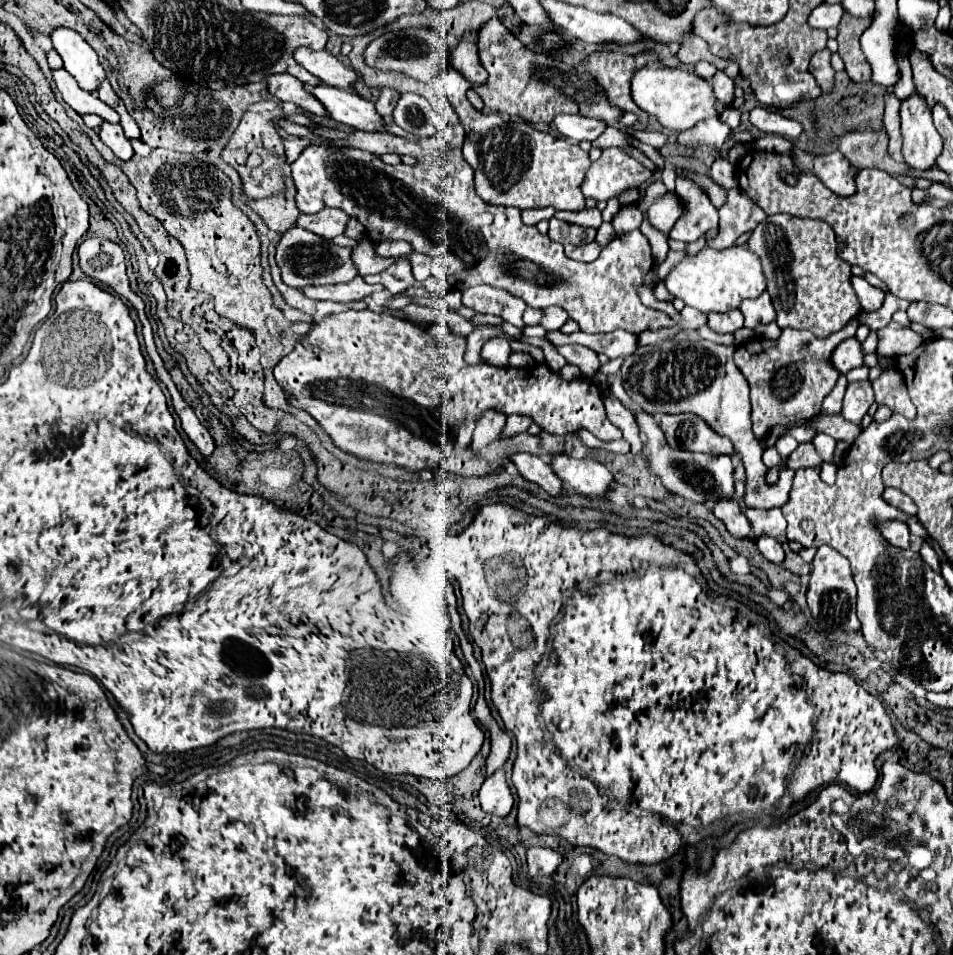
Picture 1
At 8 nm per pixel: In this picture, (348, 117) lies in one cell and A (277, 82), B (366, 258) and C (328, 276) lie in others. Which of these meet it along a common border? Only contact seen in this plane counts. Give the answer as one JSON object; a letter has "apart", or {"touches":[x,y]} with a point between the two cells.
{"A":{"touches":[317,99]},"B":"apart","C":"apart"}

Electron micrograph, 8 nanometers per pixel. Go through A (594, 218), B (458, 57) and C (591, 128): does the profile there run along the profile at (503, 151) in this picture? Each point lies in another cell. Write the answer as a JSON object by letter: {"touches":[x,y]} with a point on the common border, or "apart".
{"A":{"touches":[571,210]},"B":{"touches":[461,74]},"C":{"touches":[567,138]}}

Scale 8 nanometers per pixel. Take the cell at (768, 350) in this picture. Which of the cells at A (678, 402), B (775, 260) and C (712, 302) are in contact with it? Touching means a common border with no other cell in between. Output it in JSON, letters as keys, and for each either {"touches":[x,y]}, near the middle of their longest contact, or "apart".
{"A":{"touches":[752,421]},"B":{"touches":[816,335]},"C":"apart"}

